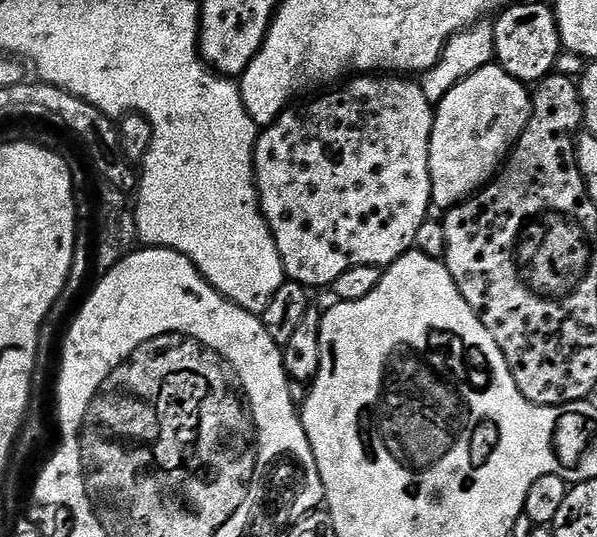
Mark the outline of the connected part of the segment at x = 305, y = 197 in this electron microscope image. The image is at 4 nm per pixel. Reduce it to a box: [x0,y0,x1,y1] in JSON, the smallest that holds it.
[255,73,435,289]

